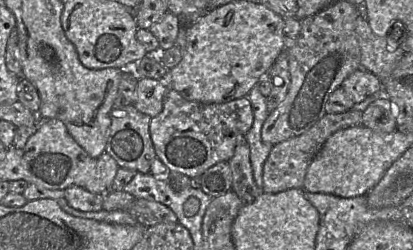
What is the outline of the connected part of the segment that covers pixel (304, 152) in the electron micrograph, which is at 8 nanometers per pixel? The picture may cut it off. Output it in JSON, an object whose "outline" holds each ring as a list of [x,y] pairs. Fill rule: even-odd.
{"outline":[[[348,110],[339,113],[326,113],[305,133],[280,142],[272,150],[264,163],[263,192],[279,193],[291,188],[302,188],[307,170],[326,140],[336,131],[362,124],[362,112]]]}

